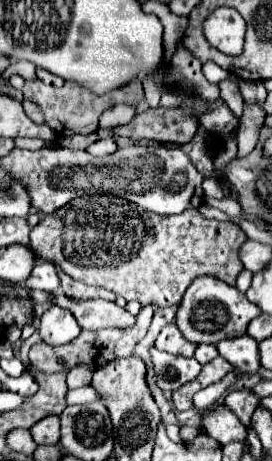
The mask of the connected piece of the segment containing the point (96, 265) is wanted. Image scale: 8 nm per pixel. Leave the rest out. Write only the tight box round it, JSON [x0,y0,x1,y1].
[30,196,246,306]

